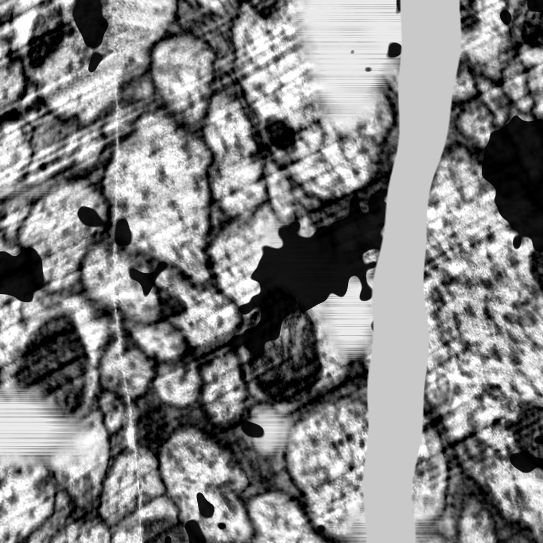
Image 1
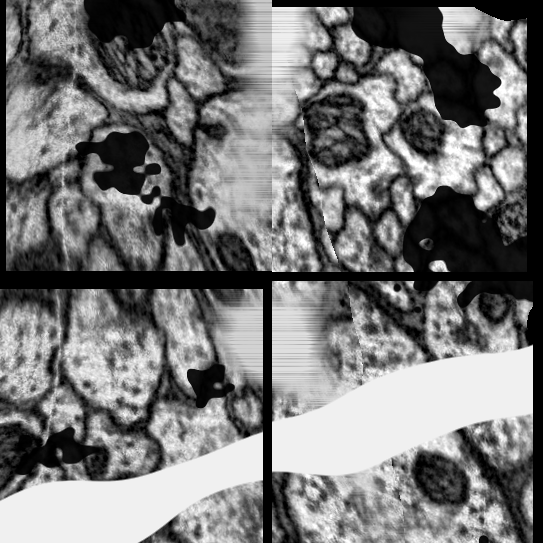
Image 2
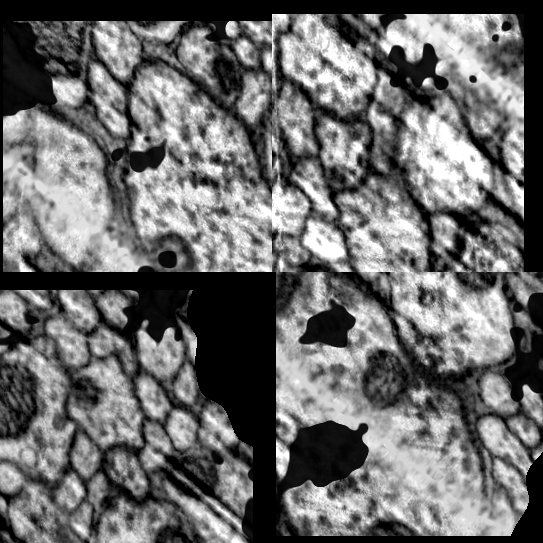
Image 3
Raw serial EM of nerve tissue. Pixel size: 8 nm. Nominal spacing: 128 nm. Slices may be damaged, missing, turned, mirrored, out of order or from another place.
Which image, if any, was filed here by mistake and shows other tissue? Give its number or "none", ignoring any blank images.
none

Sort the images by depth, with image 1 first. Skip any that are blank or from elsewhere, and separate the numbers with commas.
1, 2, 3

